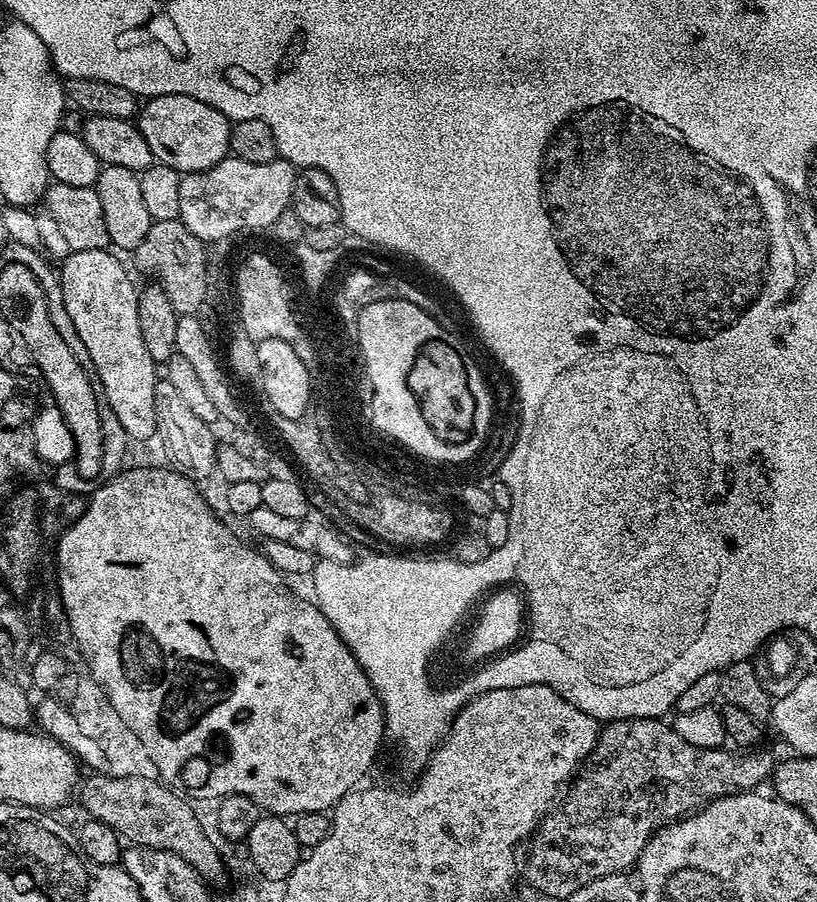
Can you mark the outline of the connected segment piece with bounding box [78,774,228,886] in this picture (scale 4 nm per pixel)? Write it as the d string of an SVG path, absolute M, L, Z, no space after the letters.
M92 774L89 777L89 780L87 777L79 785L78 801L91 819L106 822L125 841L139 845L142 849L170 851L180 855L208 886L227 882L228 872L224 869L224 860L206 838L200 821L201 813L184 807L181 803L183 795L179 791L151 775L114 778L111 775Z

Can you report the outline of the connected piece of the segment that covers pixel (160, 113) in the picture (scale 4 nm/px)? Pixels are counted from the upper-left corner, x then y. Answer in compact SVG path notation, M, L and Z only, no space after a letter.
M162 94L145 99L138 112L138 127L142 138L146 138L146 146L150 146L153 161L170 166L181 174L210 170L210 166L222 162L230 152L228 143L232 124L222 113L214 110L214 106L206 106L206 102L198 102L198 98L182 94Z

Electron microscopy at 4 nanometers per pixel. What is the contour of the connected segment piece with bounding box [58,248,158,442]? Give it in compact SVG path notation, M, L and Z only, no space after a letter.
M108 248L69 252L58 268L62 302L66 302L74 330L78 330L86 350L90 350L102 399L110 402L129 441L152 440L156 436L154 386L158 365L150 358L142 339L138 318L140 292L132 285L123 262L115 255L119 256Z

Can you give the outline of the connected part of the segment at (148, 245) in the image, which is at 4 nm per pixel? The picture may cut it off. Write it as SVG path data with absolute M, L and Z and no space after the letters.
M179 220L153 223L146 238L134 250L134 256L144 272L156 272L155 279L166 290L174 310L178 314L196 314L205 307L204 267L209 263L205 241L200 240Z

